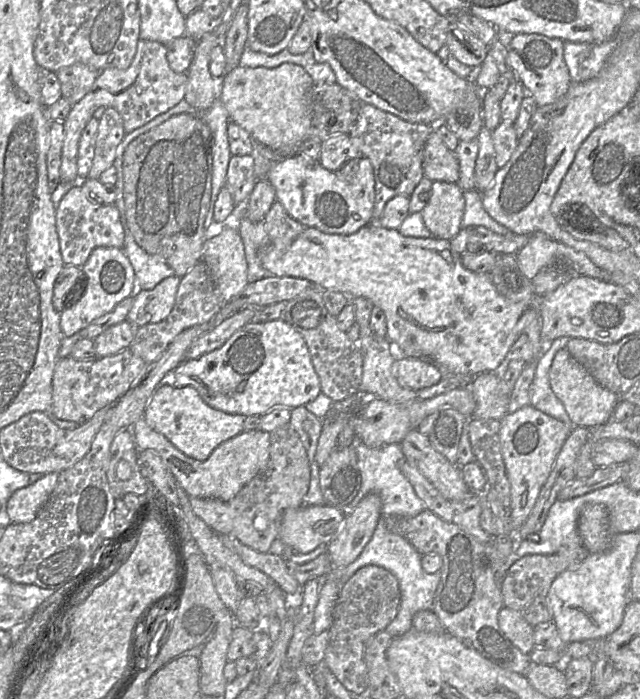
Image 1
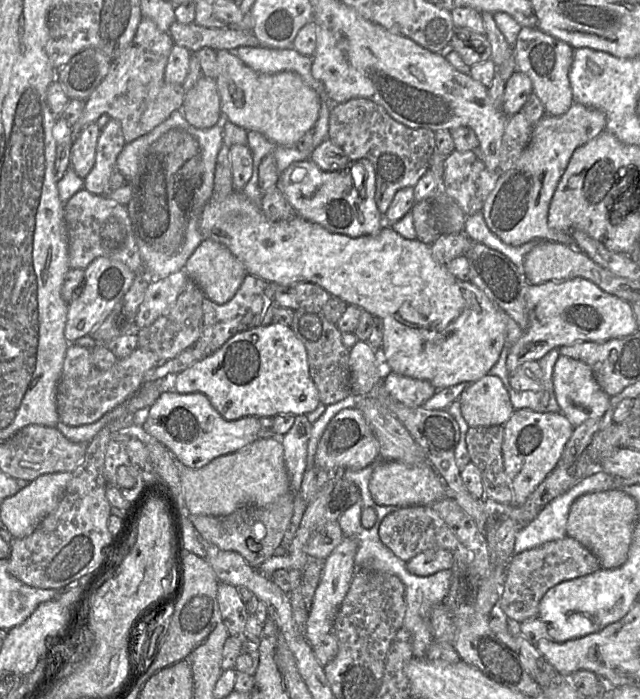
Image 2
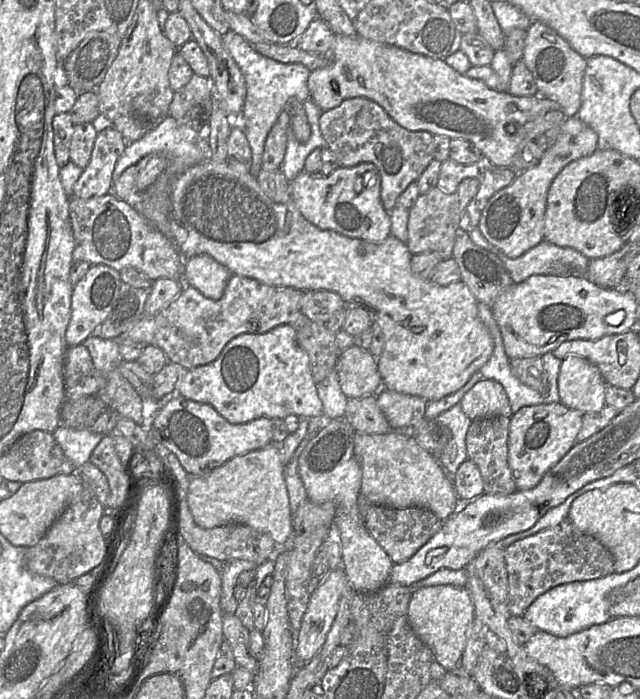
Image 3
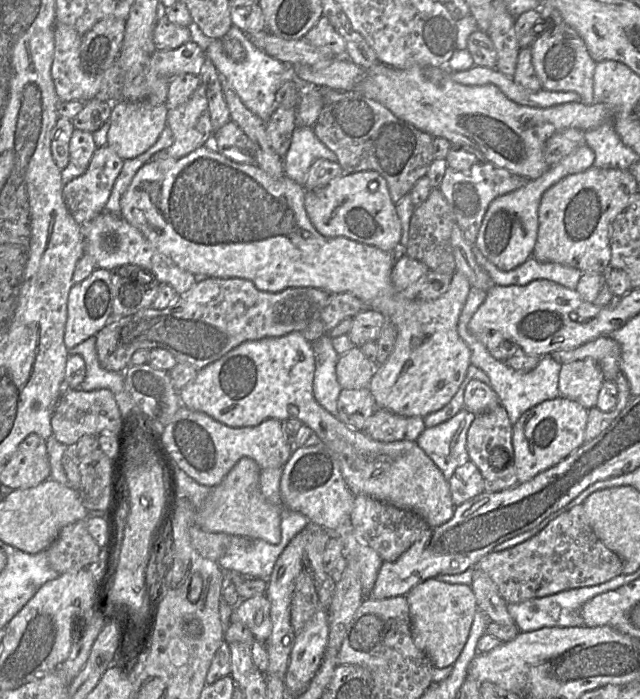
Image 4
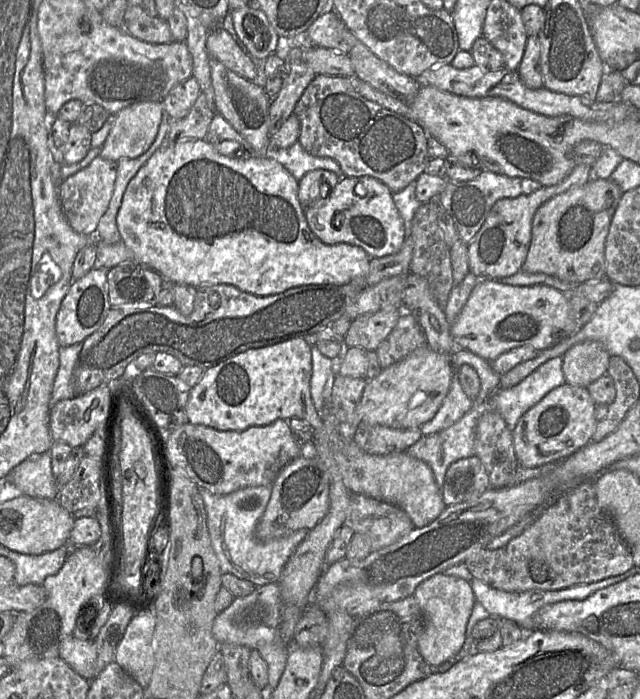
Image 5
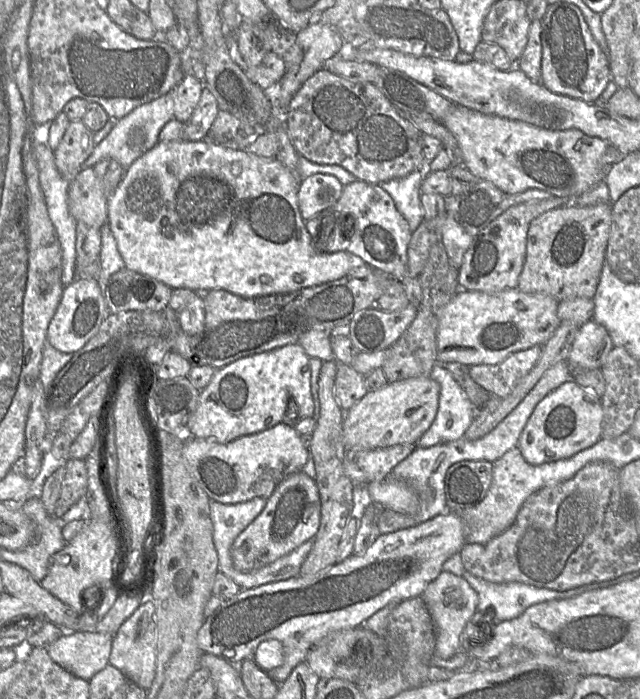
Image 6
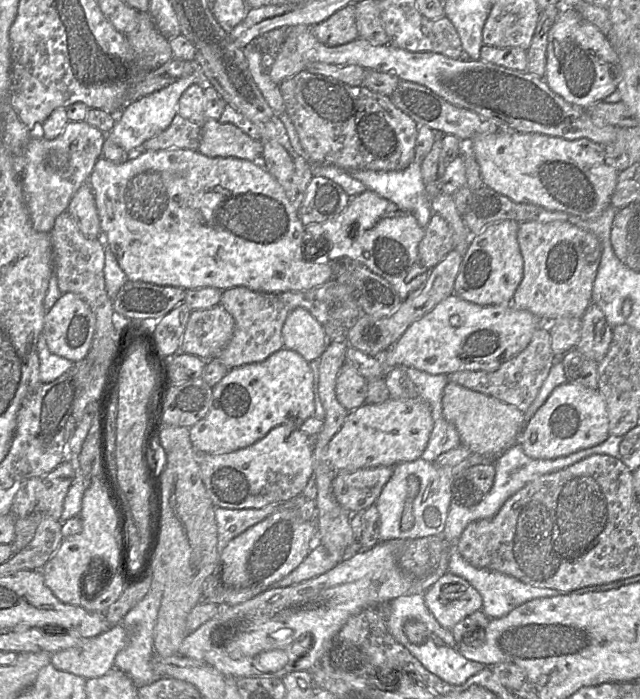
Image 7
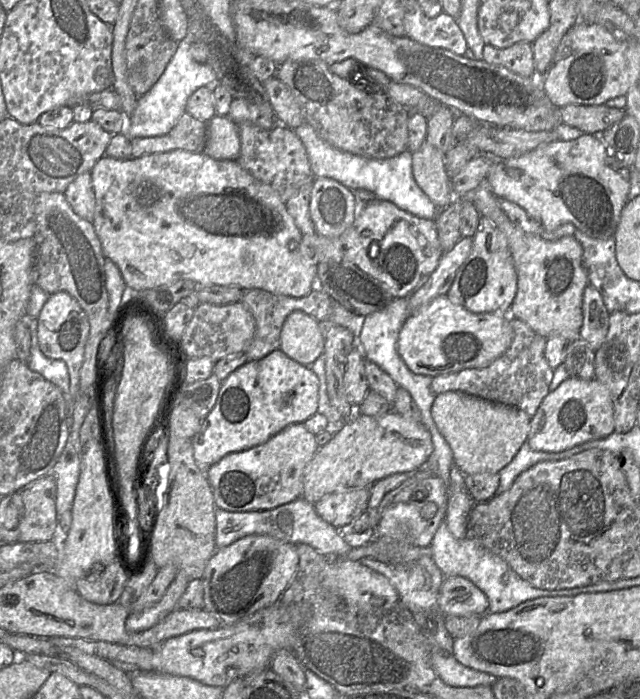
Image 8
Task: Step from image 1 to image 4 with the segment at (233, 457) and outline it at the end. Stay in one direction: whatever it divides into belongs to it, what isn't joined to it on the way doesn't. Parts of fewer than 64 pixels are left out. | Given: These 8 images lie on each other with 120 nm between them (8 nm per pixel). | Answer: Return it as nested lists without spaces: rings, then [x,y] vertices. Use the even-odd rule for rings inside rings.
[[[249,457],[240,459],[223,481],[211,489],[204,503],[196,510],[195,523],[207,532],[262,539],[270,544],[278,544],[282,535],[283,506],[272,504],[262,494],[260,474],[261,468],[256,461]]]

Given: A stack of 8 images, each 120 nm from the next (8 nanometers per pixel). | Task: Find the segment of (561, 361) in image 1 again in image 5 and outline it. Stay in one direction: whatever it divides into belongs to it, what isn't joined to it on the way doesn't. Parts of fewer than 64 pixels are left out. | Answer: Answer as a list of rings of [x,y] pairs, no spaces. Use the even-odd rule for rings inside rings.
[[[594,340],[573,345],[562,356],[566,383],[586,388],[606,374],[610,356],[605,346]]]

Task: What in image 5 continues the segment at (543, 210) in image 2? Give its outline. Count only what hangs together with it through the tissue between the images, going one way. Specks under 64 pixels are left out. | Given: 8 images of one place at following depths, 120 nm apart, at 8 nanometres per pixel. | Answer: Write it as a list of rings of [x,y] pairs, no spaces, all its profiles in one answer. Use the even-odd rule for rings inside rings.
[[[579,164],[563,181],[556,185],[542,186],[529,194],[496,201],[485,222],[467,247],[469,272],[478,279],[500,280],[521,270],[530,247],[532,220],[537,209],[550,198],[571,187],[585,184],[589,180],[590,171],[590,166]]]

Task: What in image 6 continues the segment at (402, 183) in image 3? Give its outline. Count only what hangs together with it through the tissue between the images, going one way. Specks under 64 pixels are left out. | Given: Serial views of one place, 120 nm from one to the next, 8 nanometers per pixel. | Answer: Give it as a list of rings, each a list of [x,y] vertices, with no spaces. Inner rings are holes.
[[[321,69],[305,81],[282,119],[300,156],[317,164],[339,165],[364,182],[378,184],[405,177],[416,170],[425,171],[422,149],[425,134],[406,119],[373,83],[351,81]]]

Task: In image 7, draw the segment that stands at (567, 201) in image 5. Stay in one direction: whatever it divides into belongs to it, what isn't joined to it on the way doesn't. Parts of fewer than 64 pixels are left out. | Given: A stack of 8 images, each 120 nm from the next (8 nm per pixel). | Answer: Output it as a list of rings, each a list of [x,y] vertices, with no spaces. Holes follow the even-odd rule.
[[[557,220],[548,223],[519,223],[517,240],[523,257],[523,277],[514,293],[512,304],[533,313],[547,324],[561,317],[581,318],[592,302],[593,283],[602,253],[599,239],[568,221]]]

